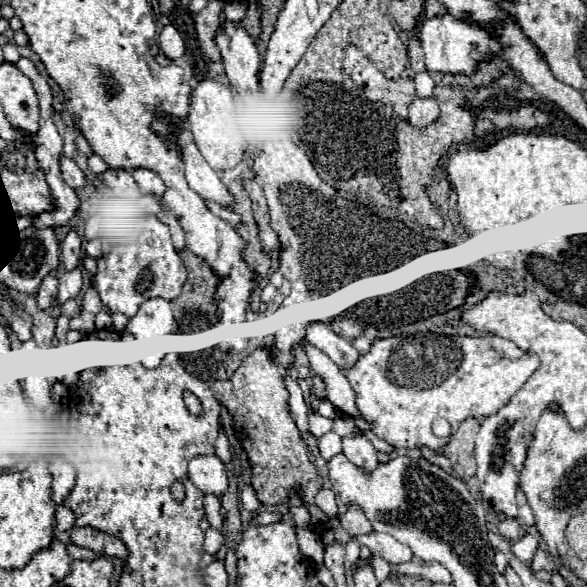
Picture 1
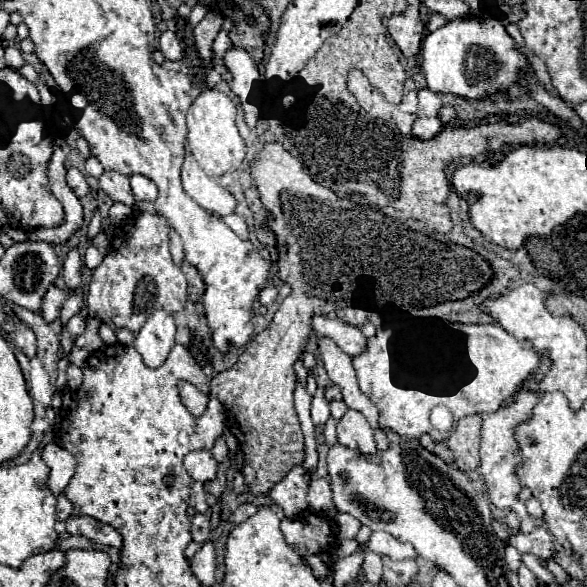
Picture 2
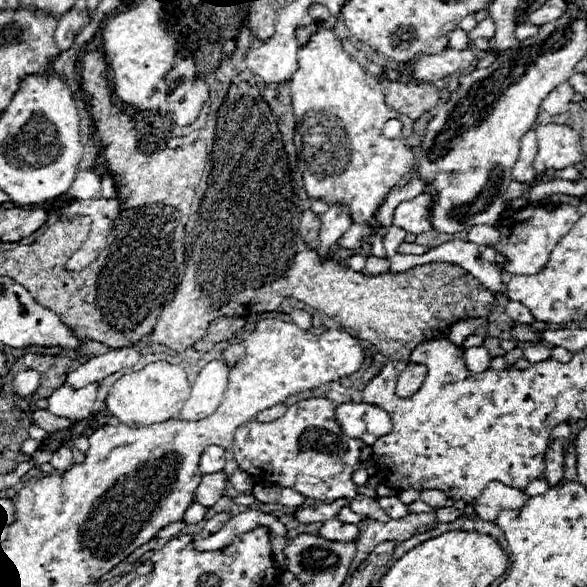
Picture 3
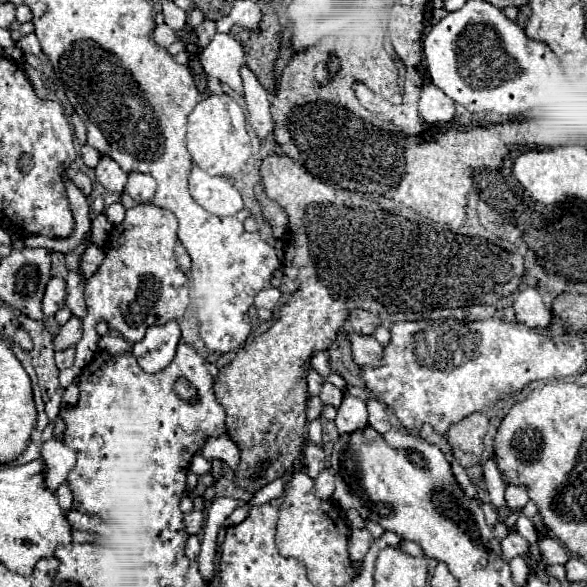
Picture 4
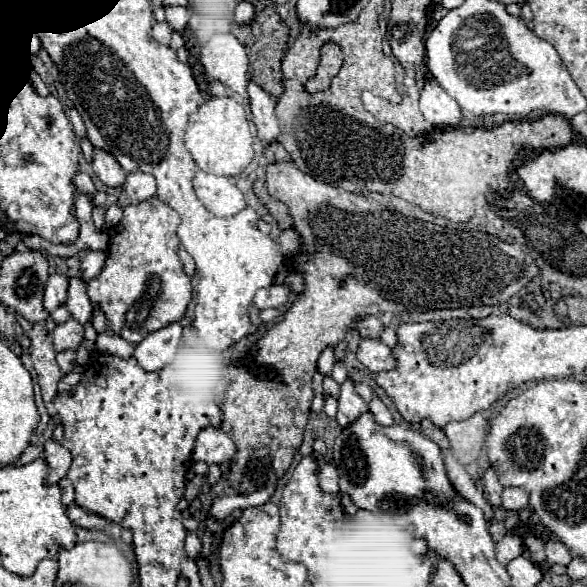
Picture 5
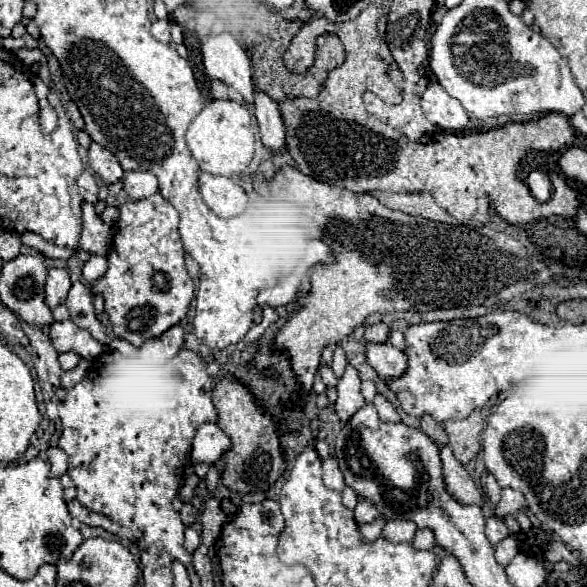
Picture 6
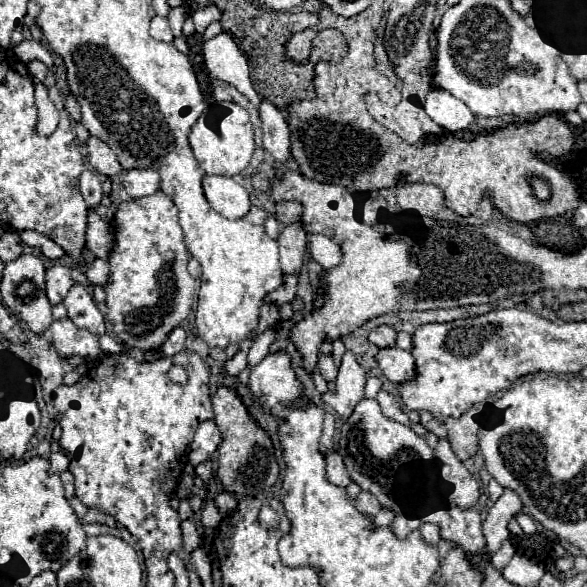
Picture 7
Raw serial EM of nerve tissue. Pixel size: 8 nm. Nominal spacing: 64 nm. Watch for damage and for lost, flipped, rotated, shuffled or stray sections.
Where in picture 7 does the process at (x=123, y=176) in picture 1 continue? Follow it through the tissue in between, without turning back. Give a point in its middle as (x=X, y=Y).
(x=100, y=156)

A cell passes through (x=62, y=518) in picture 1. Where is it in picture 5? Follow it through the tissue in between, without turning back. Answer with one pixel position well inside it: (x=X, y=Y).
(x=68, y=491)

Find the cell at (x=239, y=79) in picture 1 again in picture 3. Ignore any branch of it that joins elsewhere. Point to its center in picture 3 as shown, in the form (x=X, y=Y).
(x=100, y=365)

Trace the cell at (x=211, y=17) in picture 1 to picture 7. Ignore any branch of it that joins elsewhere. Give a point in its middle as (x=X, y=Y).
(x=203, y=17)

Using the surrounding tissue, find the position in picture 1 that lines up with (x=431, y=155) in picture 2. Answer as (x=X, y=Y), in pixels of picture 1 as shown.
(x=431, y=143)

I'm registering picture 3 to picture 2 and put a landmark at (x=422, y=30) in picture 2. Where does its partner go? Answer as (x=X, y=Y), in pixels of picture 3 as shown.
(x=13, y=208)

